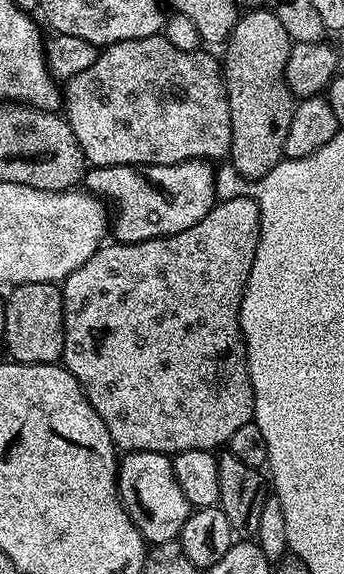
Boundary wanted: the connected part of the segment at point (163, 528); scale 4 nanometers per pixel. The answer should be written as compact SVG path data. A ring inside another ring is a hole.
M141 450L125 453L118 462L118 489L120 502L132 523L140 529L145 543L174 542L179 539L194 508L186 500L182 488L178 488L169 455Z

